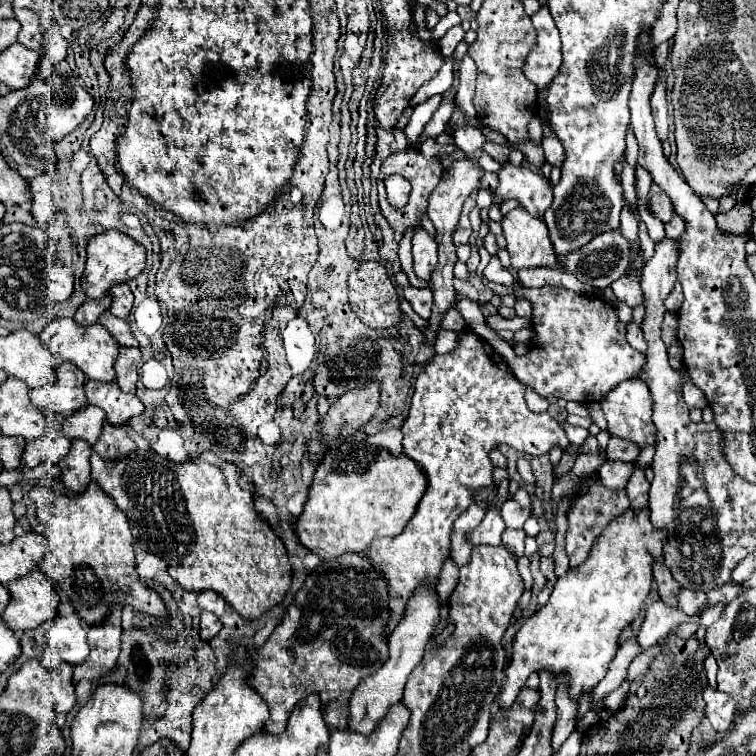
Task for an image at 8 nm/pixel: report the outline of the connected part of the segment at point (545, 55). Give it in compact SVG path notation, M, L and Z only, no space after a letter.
M543 6L537 14L531 16L533 26L537 30L537 44L533 46L533 52L529 52L525 60L525 76L529 76L529 82L537 88L537 100L541 90L557 76L561 68L561 38L553 24L553 18L547 12L547 6Z

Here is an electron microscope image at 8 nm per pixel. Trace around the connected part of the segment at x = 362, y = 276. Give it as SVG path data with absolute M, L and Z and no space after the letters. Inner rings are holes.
M361 262L355 272L349 276L349 302L357 318L369 328L391 328L401 322L401 310L397 302L397 290L391 286L391 278L383 264L379 262Z

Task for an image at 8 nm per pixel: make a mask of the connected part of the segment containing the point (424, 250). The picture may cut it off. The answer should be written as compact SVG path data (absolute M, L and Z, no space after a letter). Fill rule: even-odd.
M417 228L415 234L413 234L411 244L413 244L413 268L415 268L415 274L421 280L429 280L431 270L437 264L437 242L427 230Z

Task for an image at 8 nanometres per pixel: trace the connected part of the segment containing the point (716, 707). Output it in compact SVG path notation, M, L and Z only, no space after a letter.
M707 686L705 694L703 694L703 700L705 700L705 716L711 720L713 728L717 732L727 732L733 724L733 718L735 718L735 704L733 704L733 698L719 692L719 690L713 690L711 686Z

